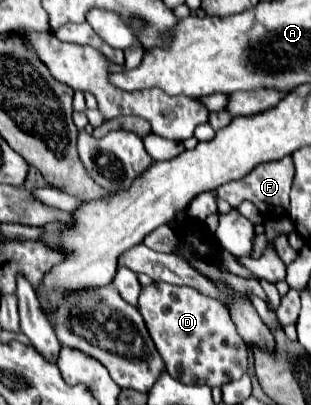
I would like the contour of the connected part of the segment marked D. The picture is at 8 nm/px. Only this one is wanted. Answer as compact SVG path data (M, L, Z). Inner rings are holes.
M154 282L142 288L138 310L162 360L166 362L168 374L176 380L214 388L238 380L246 372L248 346L238 336L228 310L218 300L200 294L190 286Z

